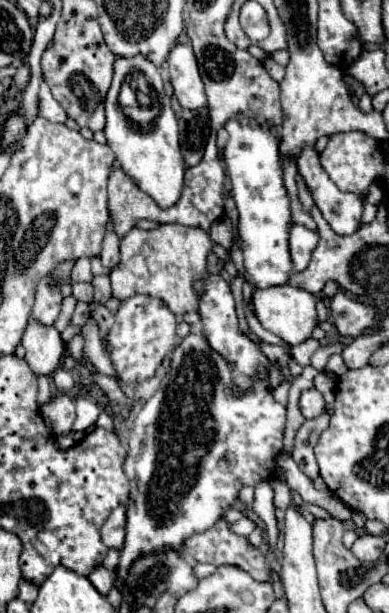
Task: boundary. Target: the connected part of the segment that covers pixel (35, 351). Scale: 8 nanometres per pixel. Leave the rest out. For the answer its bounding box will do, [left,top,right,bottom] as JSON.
[23,321,63,377]

